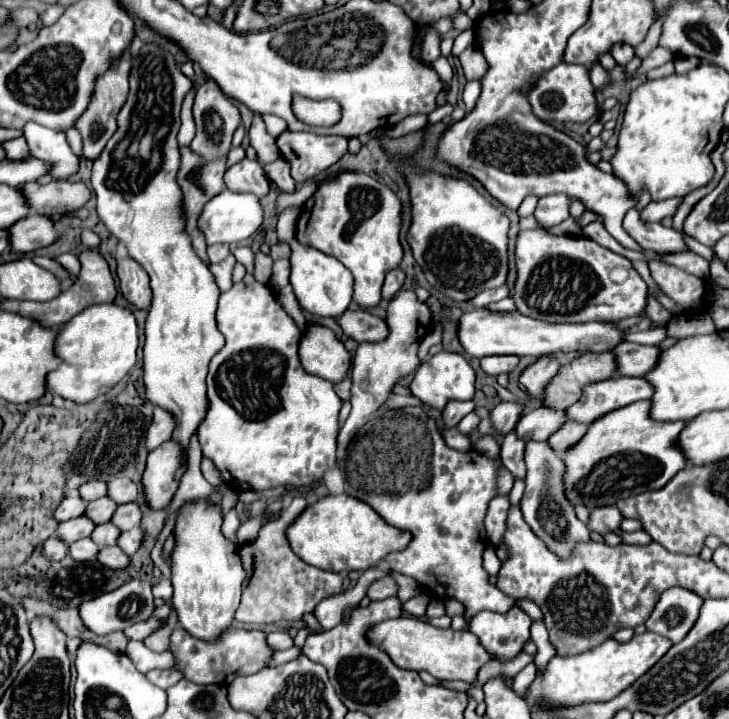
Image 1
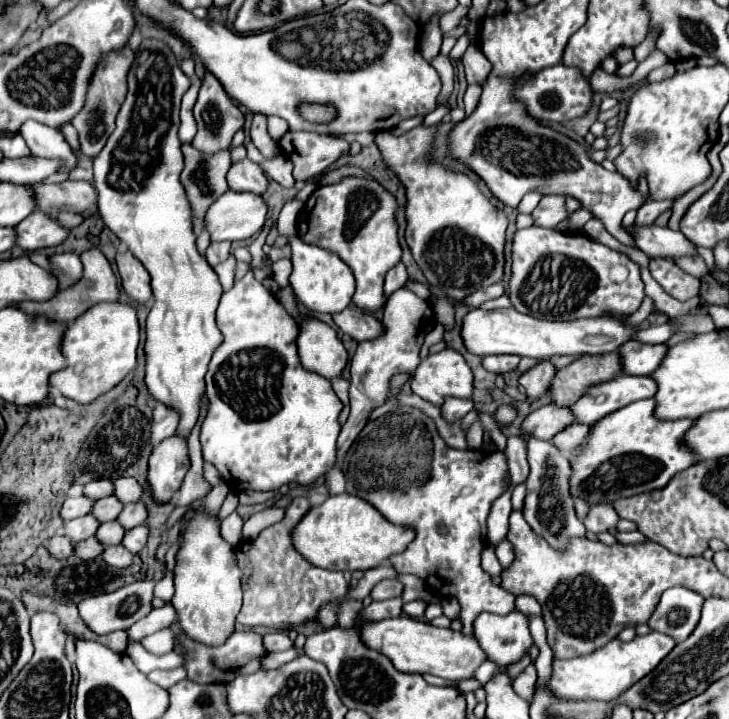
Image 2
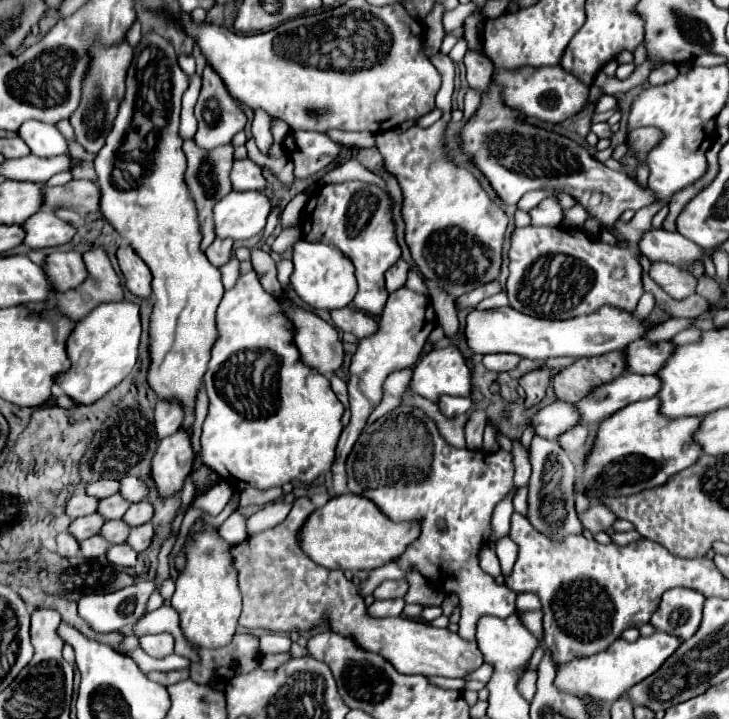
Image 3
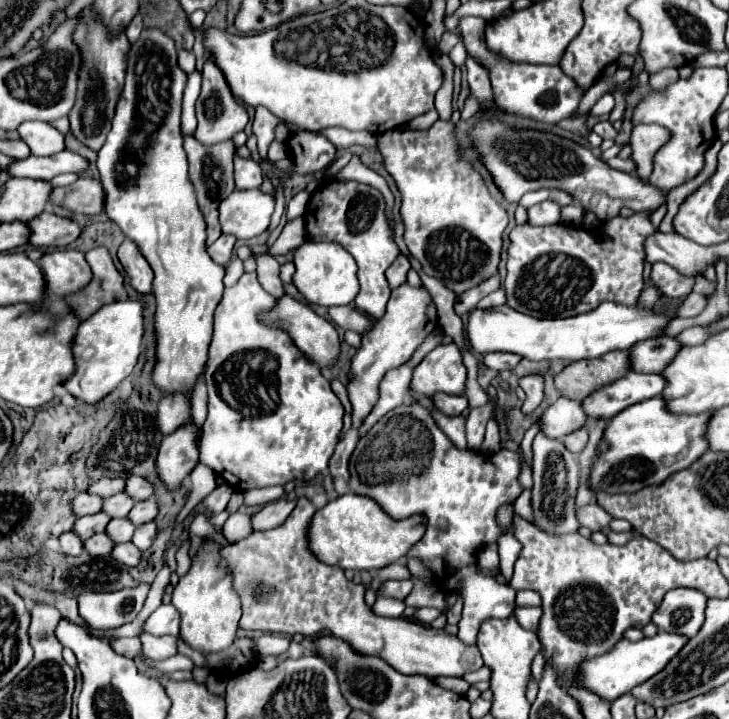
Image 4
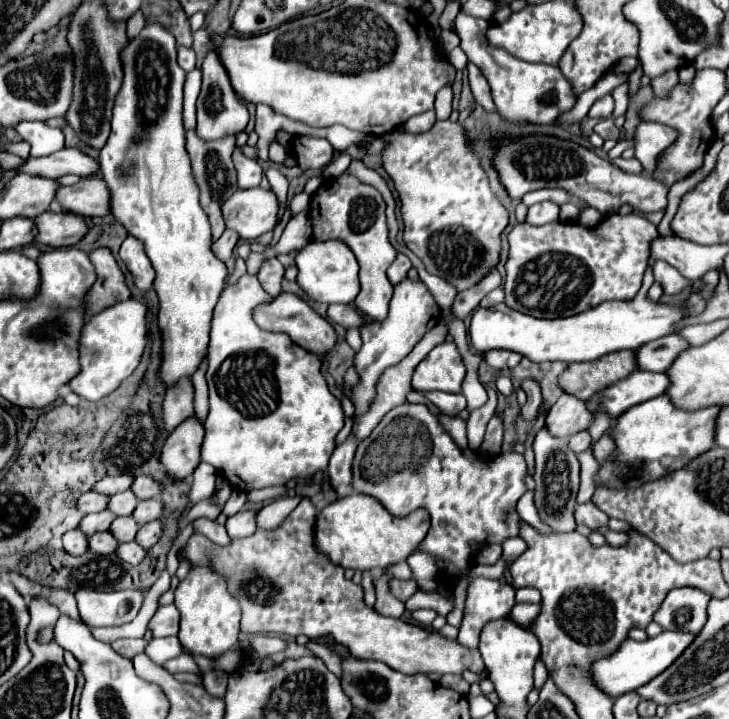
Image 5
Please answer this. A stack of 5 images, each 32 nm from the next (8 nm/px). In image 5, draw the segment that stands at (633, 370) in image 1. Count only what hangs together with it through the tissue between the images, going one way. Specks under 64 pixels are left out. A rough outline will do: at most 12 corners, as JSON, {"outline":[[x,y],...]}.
{"outline":[[678,334],[634,350],[636,368],[664,372],[688,344]]}

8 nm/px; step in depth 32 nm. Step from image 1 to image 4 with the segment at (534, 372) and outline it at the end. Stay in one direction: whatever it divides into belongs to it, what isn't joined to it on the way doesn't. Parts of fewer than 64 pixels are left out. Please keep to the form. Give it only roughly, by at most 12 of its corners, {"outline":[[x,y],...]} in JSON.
{"outline":[[530,374],[520,378],[526,392],[524,414],[538,408],[544,398],[544,376]]}

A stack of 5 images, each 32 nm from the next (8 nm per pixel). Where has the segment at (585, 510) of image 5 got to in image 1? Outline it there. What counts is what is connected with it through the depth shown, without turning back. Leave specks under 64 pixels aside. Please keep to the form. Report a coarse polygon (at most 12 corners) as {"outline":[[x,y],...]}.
{"outline":[[616,506],[590,512],[588,528],[618,532],[624,516]]}

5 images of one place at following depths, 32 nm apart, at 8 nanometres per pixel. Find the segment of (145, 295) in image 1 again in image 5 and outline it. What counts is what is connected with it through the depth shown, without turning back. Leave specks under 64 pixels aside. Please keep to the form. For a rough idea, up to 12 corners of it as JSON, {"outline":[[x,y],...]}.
{"outline":[[130,236],[120,258],[142,292],[152,288],[154,268],[144,248]]}

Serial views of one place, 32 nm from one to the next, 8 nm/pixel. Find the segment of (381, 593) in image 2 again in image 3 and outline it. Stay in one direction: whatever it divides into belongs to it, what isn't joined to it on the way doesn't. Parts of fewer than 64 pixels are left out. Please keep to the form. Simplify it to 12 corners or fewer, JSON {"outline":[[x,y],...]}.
{"outline":[[384,580],[376,590],[376,600],[402,598],[408,590],[404,580]]}

